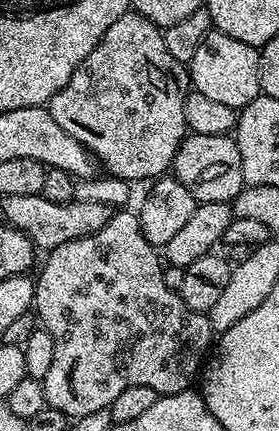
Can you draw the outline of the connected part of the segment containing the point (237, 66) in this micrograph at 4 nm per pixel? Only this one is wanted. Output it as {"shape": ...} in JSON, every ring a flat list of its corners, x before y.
{"shape":[[212,30,205,42,197,46,197,54,193,54,189,65,189,84,194,91,205,94,205,98,213,98,213,102,241,109,261,95,259,49,245,42,237,42,237,38,229,38,229,34]]}

